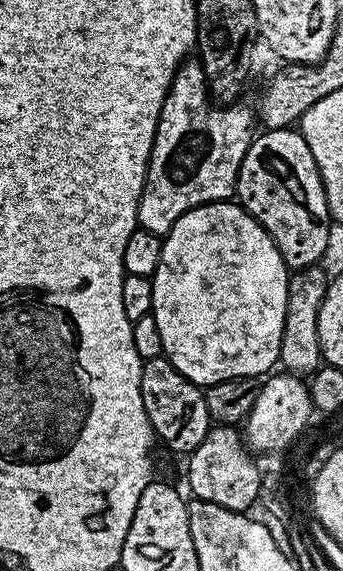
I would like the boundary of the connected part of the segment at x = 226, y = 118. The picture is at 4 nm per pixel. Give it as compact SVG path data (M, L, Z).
M186 61L178 66L169 96L161 106L161 119L153 138L147 172L148 193L142 195L137 206L140 230L164 237L183 213L205 203L234 198L237 174L255 138L254 108L241 106L214 104L200 62Z

